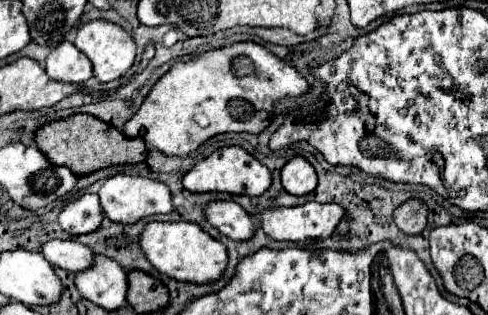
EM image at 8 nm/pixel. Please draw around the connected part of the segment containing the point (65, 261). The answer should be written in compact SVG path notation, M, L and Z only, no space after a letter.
M50 240L42 246L42 254L58 268L80 272L94 264L94 250L76 240Z

